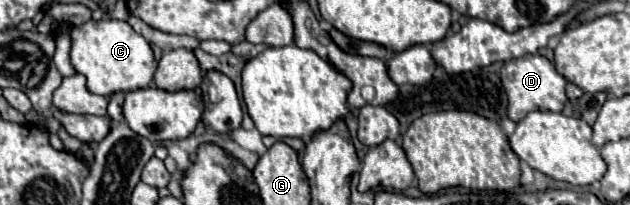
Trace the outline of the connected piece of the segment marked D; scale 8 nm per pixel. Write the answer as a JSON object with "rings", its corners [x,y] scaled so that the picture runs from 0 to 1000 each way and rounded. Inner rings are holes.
{"rings":[[[835,268],[825,288],[810,288],[797,317],[794,346],[797,415],[806,463],[806,571],[813,590],[825,590],[841,541],[892,541],[895,502],[902,493],[895,424],[898,385],[883,346],[883,327],[860,268]]]}

